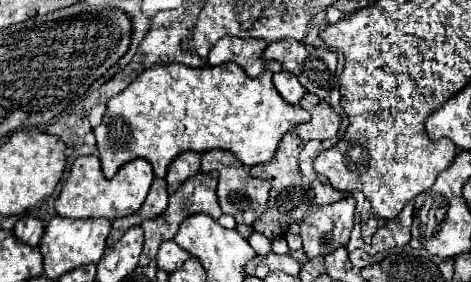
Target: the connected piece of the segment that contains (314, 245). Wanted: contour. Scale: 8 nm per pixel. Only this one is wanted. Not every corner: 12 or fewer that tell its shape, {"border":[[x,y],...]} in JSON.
{"border":[[344,198],[300,222],[308,258],[346,246],[356,200]]}

